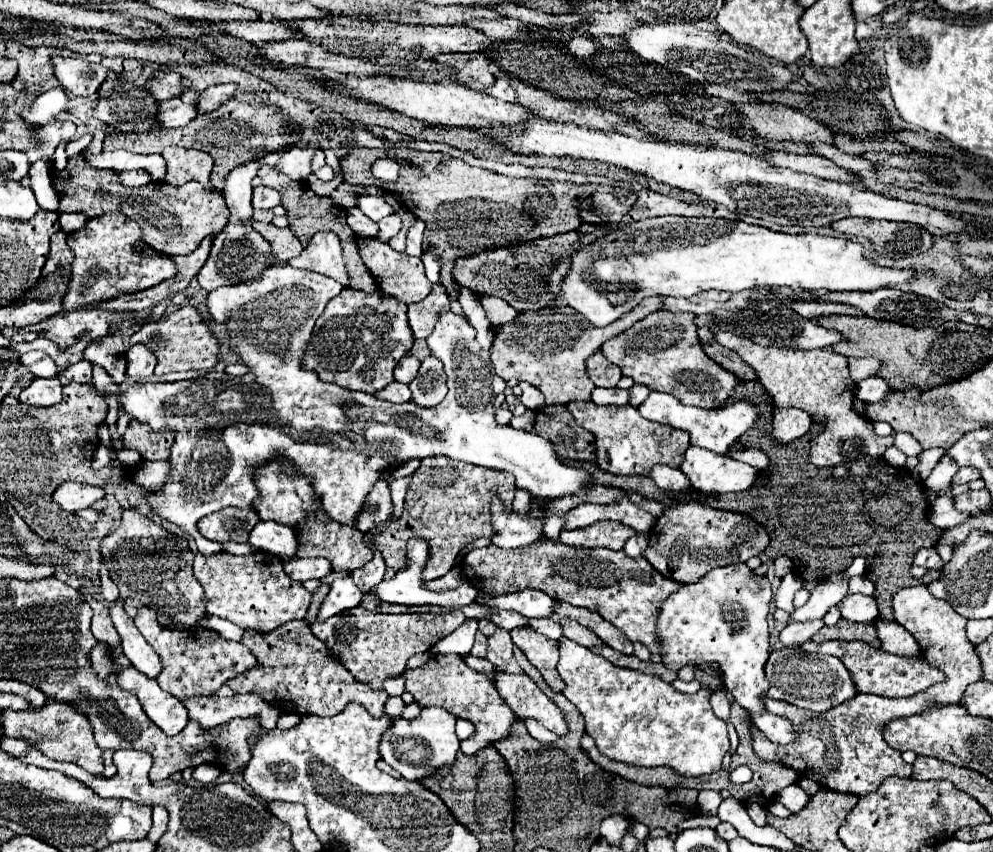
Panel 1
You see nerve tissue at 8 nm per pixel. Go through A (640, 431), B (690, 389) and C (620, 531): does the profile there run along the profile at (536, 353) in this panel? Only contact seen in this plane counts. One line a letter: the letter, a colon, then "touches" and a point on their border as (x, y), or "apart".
A: touches (578, 400)
B: touches (627, 328)
C: apart

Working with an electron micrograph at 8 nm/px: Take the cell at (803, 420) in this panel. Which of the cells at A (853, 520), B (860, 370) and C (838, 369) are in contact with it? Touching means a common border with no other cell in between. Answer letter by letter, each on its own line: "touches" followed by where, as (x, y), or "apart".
A: touches (777, 439)
B: apart
C: touches (798, 408)

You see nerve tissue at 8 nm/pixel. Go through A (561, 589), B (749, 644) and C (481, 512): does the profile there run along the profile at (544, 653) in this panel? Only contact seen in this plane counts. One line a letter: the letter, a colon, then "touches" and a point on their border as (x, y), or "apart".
A: apart
B: apart
C: apart

